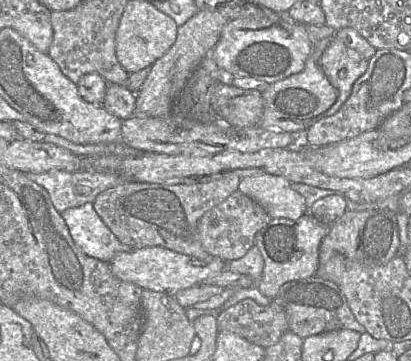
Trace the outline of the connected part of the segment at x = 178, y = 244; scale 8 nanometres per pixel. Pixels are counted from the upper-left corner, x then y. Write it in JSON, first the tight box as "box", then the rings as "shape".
{"box":[93,173,241,261],"shape":[[[229,173],[197,184],[159,184],[125,182],[107,189],[95,198],[93,208],[115,237],[133,249],[161,246],[204,261],[215,256],[203,247],[198,221],[210,209],[238,190],[241,177]]]}

